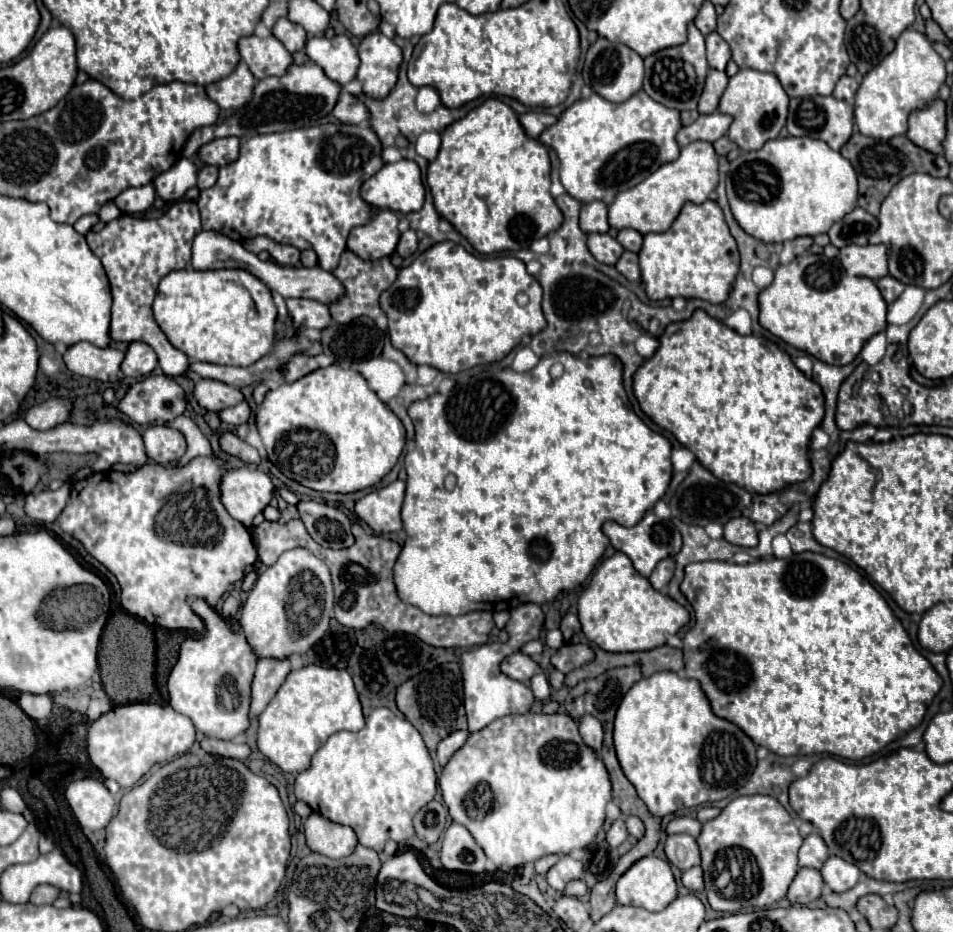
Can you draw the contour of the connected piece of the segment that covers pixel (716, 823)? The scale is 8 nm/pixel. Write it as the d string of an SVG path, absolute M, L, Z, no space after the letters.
M739 796L731 800L717 818L701 826L697 844L705 872L705 892L713 910L739 912L743 908L765 908L785 898L795 878L797 850L803 838L791 814L771 796Z

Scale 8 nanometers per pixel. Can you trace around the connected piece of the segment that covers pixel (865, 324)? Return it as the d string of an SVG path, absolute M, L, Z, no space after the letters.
M803 254L789 264L777 266L773 282L759 292L759 324L763 328L767 328L771 334L785 340L787 344L805 350L815 358L821 358L821 362L833 362L839 366L845 362L853 362L863 344L873 334L885 330L887 326L885 314L887 314L887 304L881 298L881 292L877 290L871 278L849 276L845 274L837 258L827 258L823 254L821 256Z

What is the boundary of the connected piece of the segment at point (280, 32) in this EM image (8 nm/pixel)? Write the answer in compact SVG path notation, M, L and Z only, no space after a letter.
M281 18L275 22L273 26L273 36L289 50L289 52L299 52L301 48L305 48L307 42L307 34L299 24L289 22L287 18Z

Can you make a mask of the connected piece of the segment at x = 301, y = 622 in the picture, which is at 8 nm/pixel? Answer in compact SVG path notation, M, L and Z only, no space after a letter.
M295 548L281 554L273 566L265 568L265 572L259 574L255 586L247 596L247 602L241 608L239 624L249 648L257 658L283 660L283 658L291 658L293 654L305 654L317 640L325 636L325 632L329 630L331 610L333 610L333 584L331 584L329 568L313 552L305 548Z

